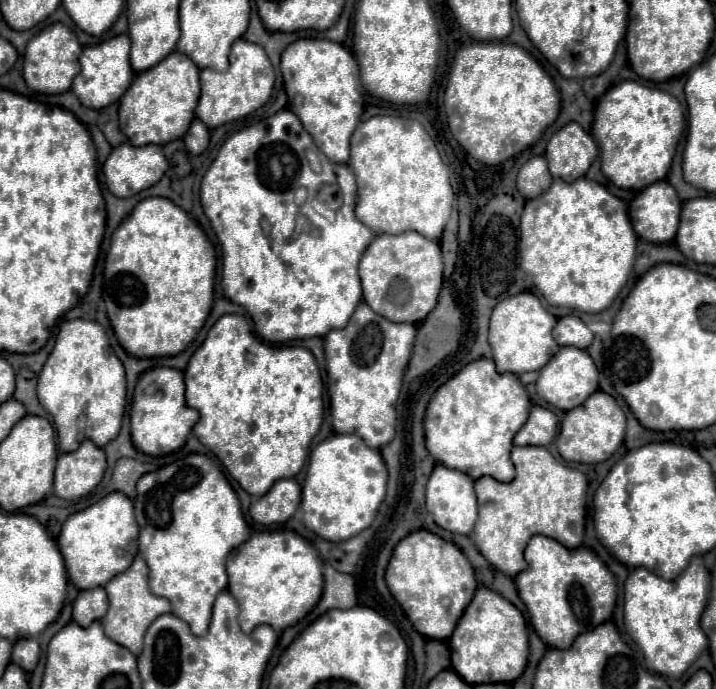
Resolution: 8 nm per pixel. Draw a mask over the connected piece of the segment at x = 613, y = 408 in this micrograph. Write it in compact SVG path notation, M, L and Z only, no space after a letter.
M595 391L583 405L565 413L565 419L561 423L561 431L557 437L557 449L565 461L599 463L609 459L617 451L617 447L623 443L623 437L625 437L623 409L617 405L617 401L611 395L603 391Z

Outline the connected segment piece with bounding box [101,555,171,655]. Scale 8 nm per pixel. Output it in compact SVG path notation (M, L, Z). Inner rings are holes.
M137 555L133 565L121 573L119 577L113 577L105 589L107 589L107 595L109 595L109 611L107 615L103 617L103 629L105 629L105 635L109 639L113 639L115 643L127 647L133 655L139 655L141 649L143 649L143 635L147 631L147 627L151 625L151 621L155 621L159 615L165 615L165 613L171 613L171 605L165 597L157 597L149 591L149 585L147 585L147 563Z

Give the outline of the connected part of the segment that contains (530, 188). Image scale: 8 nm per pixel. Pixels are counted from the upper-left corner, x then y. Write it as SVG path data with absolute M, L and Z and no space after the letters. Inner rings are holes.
M531 157L517 175L517 189L525 199L533 199L539 197L541 193L545 193L551 185L553 177L547 169L547 161L545 157Z

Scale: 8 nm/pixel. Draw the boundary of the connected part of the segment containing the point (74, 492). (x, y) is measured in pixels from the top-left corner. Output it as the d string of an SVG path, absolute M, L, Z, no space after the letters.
M91 441L75 453L61 453L55 469L53 491L61 499L81 499L91 493L105 473L105 453Z

